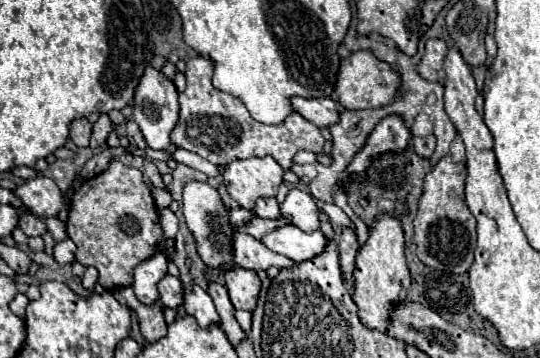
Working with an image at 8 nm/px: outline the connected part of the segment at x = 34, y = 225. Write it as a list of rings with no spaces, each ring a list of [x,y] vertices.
[[[20,215],[20,229],[32,237],[32,235],[44,235],[48,229],[46,229],[46,223],[38,217],[32,217],[32,215]]]

